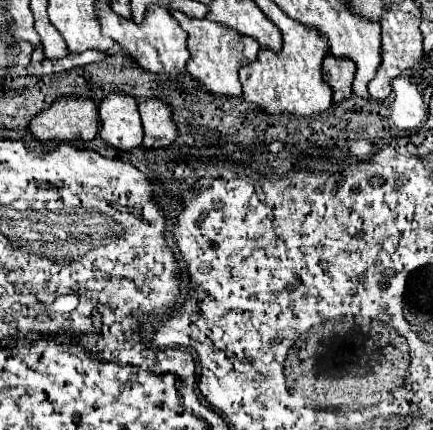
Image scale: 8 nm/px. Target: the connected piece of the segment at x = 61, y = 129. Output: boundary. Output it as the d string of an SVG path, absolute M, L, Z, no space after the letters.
M62 97L32 121L30 133L36 141L92 141L98 127L94 101Z

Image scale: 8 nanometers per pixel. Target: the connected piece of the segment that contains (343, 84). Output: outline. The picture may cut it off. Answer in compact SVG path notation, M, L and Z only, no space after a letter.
M326 55L324 65L322 65L322 73L324 73L324 81L332 87L336 103L342 103L344 99L350 99L354 71L356 69L354 69L352 61L346 61L346 59L338 61L336 57Z

